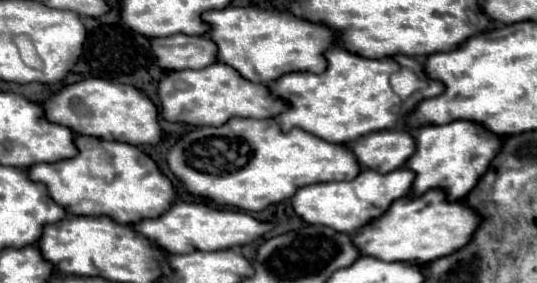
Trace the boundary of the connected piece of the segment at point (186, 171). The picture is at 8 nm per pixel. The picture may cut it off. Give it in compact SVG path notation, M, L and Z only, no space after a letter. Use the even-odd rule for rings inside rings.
M230 119L222 127L198 127L188 131L174 143L168 151L168 167L194 197L210 199L218 207L242 209L242 211L262 211L272 203L290 199L298 187L310 183L328 181L350 181L360 173L360 165L346 145L334 145L322 141L320 137L304 131L292 129L288 133L280 131L274 119Z

